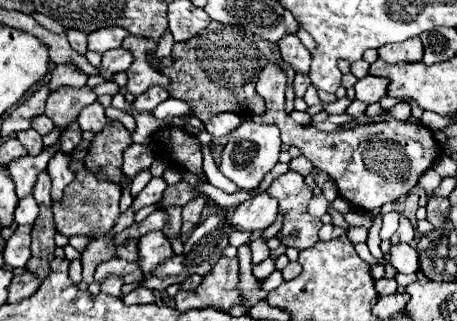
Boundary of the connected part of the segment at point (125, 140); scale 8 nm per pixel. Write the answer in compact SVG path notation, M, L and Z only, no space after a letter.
M113 120L103 128L101 134L93 138L93 146L85 158L85 166L89 172L103 170L109 182L121 184L121 164L123 152L133 144L131 132L119 122Z

